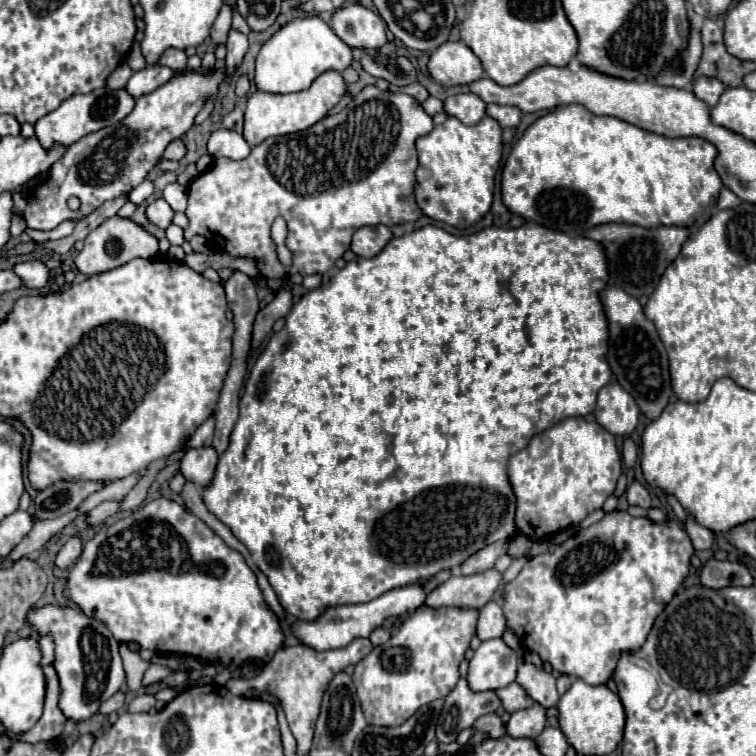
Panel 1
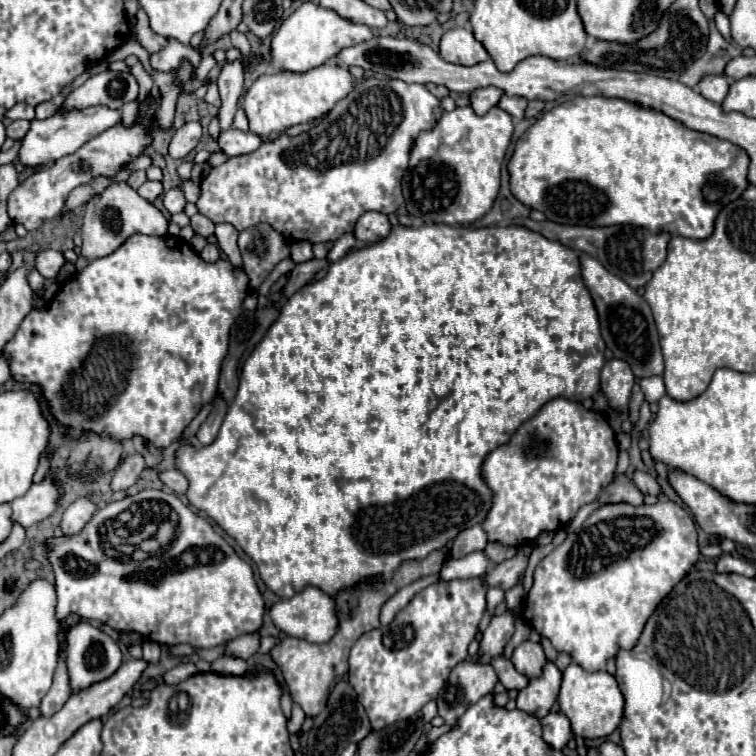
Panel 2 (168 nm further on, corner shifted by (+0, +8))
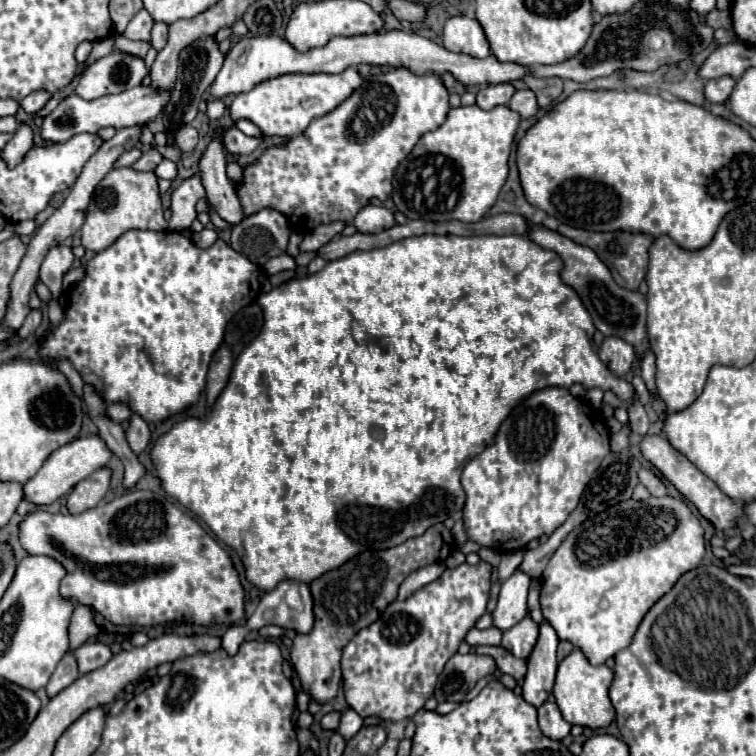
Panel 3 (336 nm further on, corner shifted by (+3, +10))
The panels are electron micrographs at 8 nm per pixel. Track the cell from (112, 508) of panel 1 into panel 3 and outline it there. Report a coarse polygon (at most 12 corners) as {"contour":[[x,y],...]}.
{"contour":[[131,414],[127,442],[135,454],[149,444],[149,426]]}

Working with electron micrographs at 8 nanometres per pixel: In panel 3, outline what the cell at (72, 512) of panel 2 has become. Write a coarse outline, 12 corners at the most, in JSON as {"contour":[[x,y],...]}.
{"contour":[[111,468],[95,470],[69,492],[69,512],[95,508],[107,494]]}

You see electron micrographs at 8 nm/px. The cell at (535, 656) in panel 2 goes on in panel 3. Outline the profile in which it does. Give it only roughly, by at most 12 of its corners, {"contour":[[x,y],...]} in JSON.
{"contour":[[529,616],[503,632],[501,646],[527,658],[539,626]]}

